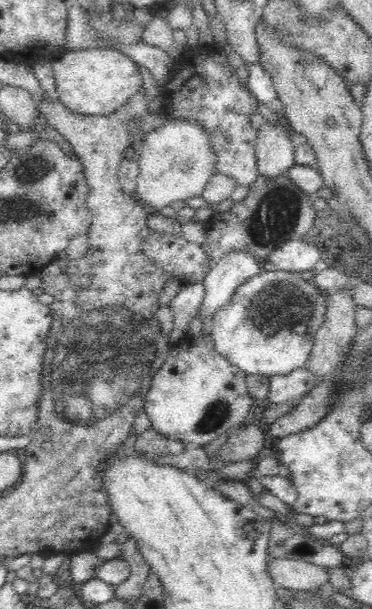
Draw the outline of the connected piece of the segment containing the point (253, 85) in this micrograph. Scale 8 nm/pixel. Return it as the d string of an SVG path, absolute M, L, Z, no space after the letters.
M252 64L248 70L247 84L257 102L262 102L271 111L282 114L283 104L278 98L278 93L270 74L260 64Z

